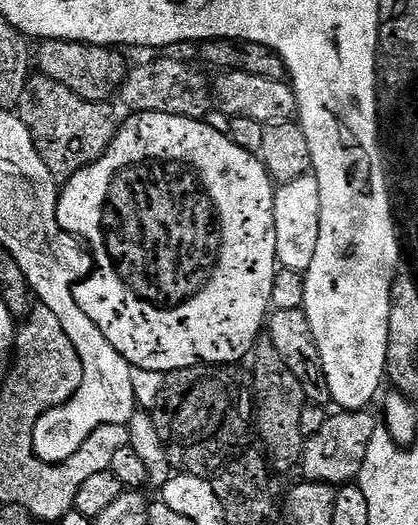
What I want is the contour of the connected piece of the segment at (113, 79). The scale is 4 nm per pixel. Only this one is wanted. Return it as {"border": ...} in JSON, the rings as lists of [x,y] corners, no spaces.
{"border":[[[49,39],[47,41],[41,42],[39,47],[39,74],[50,77],[62,85],[66,85],[66,89],[70,89],[70,93],[78,93],[78,97],[82,97],[86,101],[102,103],[111,100],[113,96],[119,92],[121,85],[124,84],[124,78],[127,77],[130,70],[130,63],[127,63],[127,61],[124,60],[122,56],[120,56],[123,54],[121,54],[119,50],[113,49],[111,47],[95,47],[93,43],[79,43],[78,41],[66,41],[65,39]]]}

